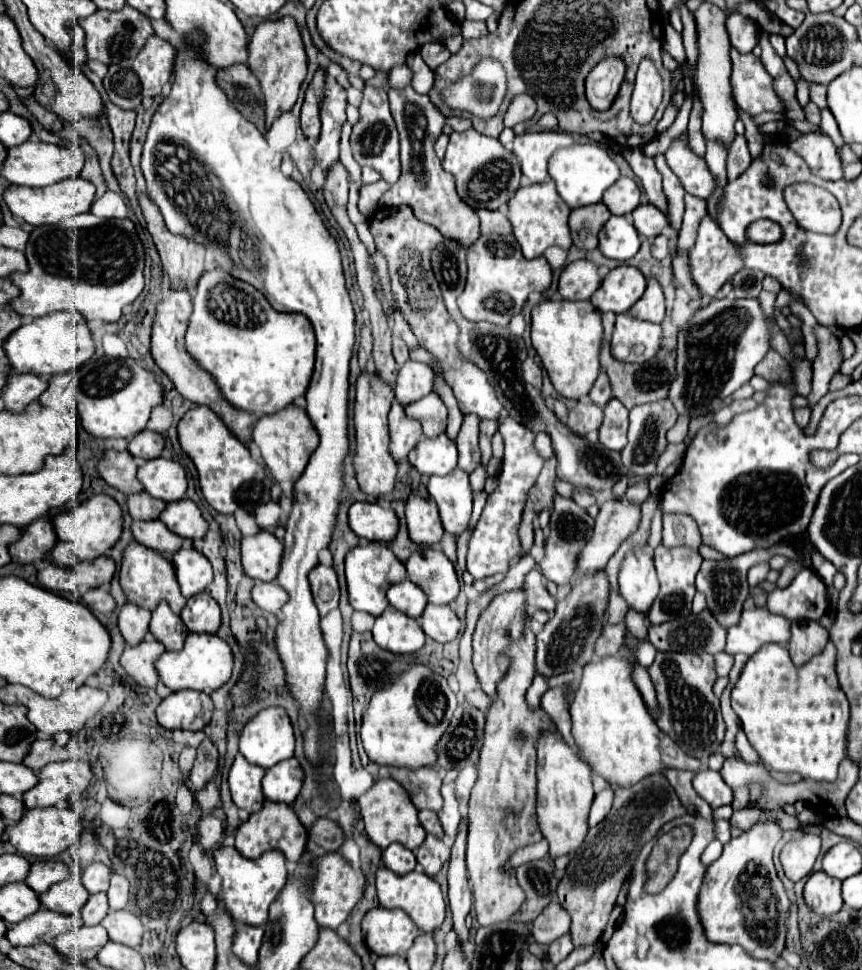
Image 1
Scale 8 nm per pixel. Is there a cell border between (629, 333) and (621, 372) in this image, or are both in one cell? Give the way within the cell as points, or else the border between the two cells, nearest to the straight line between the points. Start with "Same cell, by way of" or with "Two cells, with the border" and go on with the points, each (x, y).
Two cells, with the border (611, 351), (614, 359), (641, 365), (655, 358), (661, 351), (661, 348)

